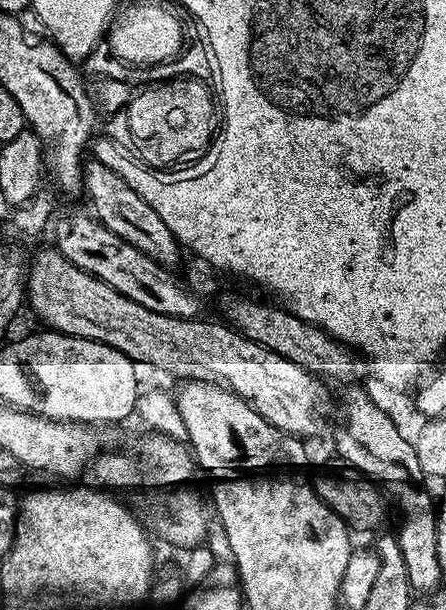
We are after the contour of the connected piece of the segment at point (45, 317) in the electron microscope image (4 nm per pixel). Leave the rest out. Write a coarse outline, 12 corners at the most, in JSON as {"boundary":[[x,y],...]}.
{"boundary":[[55,246],[31,257],[41,325],[238,394],[309,438],[334,396],[227,323],[138,306]]}

